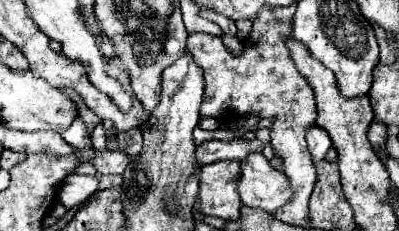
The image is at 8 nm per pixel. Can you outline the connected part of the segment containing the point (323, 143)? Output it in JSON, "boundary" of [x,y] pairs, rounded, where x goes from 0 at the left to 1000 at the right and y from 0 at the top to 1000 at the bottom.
{"boundary":[[[782,545],[767,571],[767,615],[772,615],[772,658],[782,667],[787,701],[817,693],[817,658],[827,649],[832,615],[827,615],[827,597],[822,597],[822,580],[812,563],[797,563],[792,545]]]}

